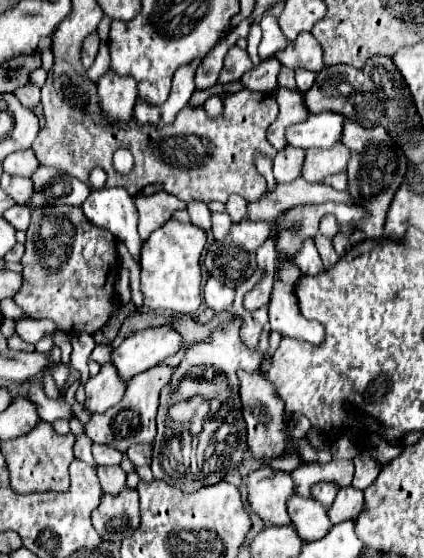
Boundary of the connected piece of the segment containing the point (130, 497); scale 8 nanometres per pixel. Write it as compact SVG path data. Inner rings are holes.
M125 488L119 496L103 494L101 504L93 510L91 524L107 542L121 542L125 536L131 536L139 524L137 490Z

